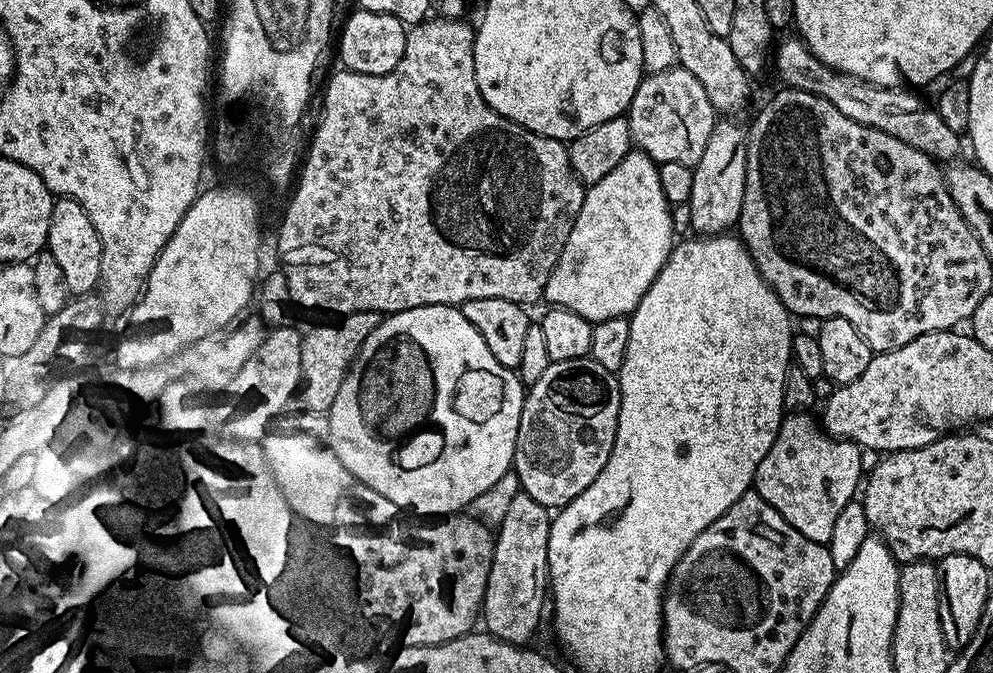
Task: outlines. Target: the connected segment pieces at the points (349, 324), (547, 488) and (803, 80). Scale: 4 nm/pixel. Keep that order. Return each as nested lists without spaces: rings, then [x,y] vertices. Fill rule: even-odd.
[[[362,310],[339,317],[332,322],[336,324],[320,324],[304,332],[302,378],[298,396],[304,399],[303,407],[307,411],[326,414],[331,410],[334,398],[338,398],[338,390],[342,390],[342,382],[346,382],[346,374],[352,369],[352,363],[356,361],[357,354],[364,350],[366,338],[374,334],[381,319],[381,313]]]
[[[588,356],[577,360],[554,360],[546,366],[546,374],[527,389],[522,406],[522,418],[518,422],[518,438],[512,459],[514,470],[520,479],[520,487],[534,502],[542,502],[549,510],[565,508],[606,466],[614,438],[618,430],[620,409],[620,382],[617,373],[598,366]]]
[[[792,34],[789,40],[775,45],[774,68],[780,75],[781,85],[797,88],[806,94],[814,94],[826,98],[846,118],[854,118],[854,122],[862,122],[862,126],[870,126],[906,142],[906,146],[914,146],[914,150],[922,150],[922,154],[932,157],[937,162],[952,162],[960,152],[961,137],[936,113],[935,107],[919,96],[919,91],[907,87],[879,88],[876,84],[866,84],[855,80],[844,72],[836,72],[823,64],[814,53],[804,45],[799,35]]]

